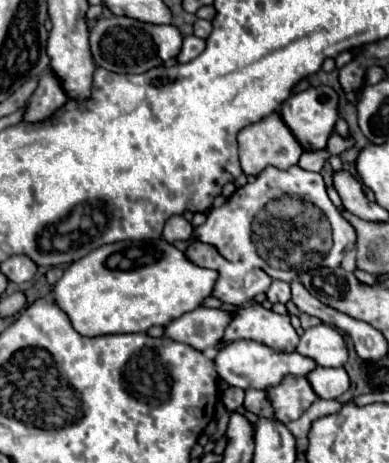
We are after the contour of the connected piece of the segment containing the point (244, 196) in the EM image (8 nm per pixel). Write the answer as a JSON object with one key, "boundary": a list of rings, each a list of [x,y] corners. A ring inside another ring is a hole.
{"boundary":[[[292,166],[288,170],[276,170],[276,168],[266,168],[264,172],[260,172],[256,176],[254,182],[238,188],[220,208],[210,208],[208,214],[206,214],[206,222],[198,228],[194,228],[194,236],[204,242],[204,244],[210,244],[214,246],[226,260],[230,262],[244,262],[246,266],[250,268],[262,268],[264,272],[268,272],[272,278],[278,278],[278,280],[286,280],[286,276],[280,272],[280,270],[274,270],[270,268],[258,254],[256,254],[256,248],[252,246],[252,218],[254,214],[270,200],[274,198],[280,198],[280,196],[296,196],[296,198],[304,198],[308,202],[312,202],[314,206],[320,206],[320,210],[324,210],[328,222],[332,224],[332,238],[334,238],[334,246],[332,250],[328,252],[328,258],[324,258],[324,266],[328,268],[336,268],[340,266],[344,254],[348,250],[352,250],[356,246],[356,230],[352,228],[350,222],[346,222],[342,218],[342,214],[338,212],[338,208],[332,204],[332,200],[328,198],[326,194],[326,186],[324,186],[324,180],[318,172],[306,172],[298,166]]]}

